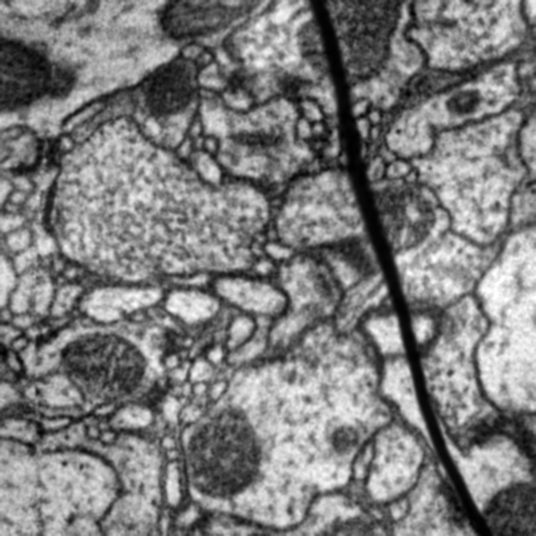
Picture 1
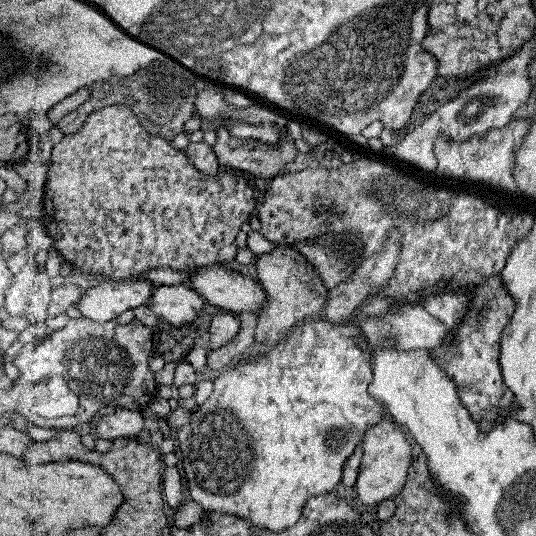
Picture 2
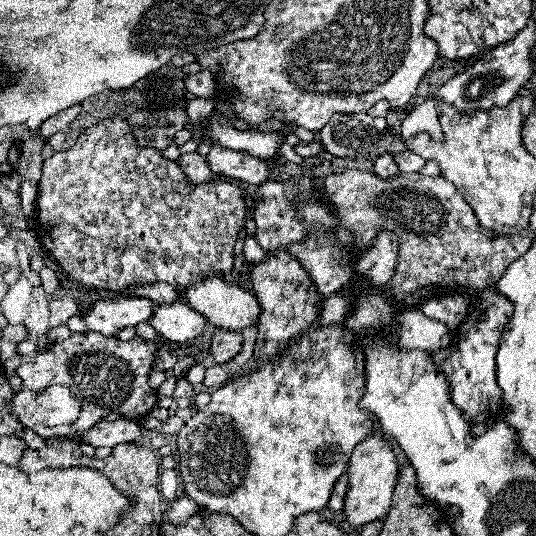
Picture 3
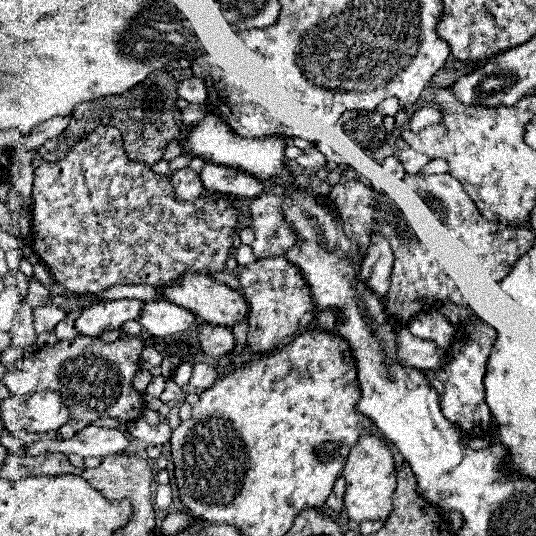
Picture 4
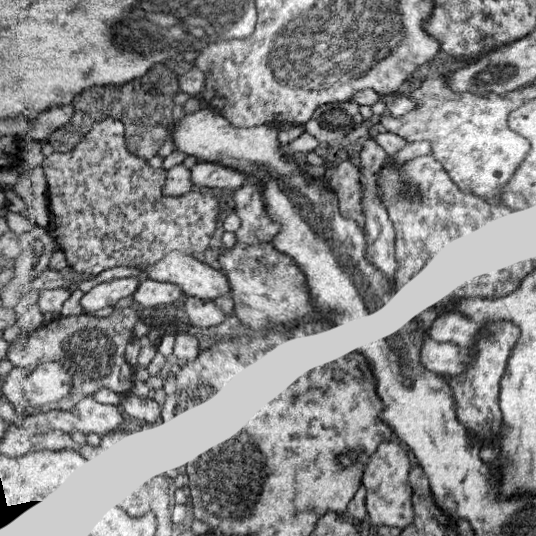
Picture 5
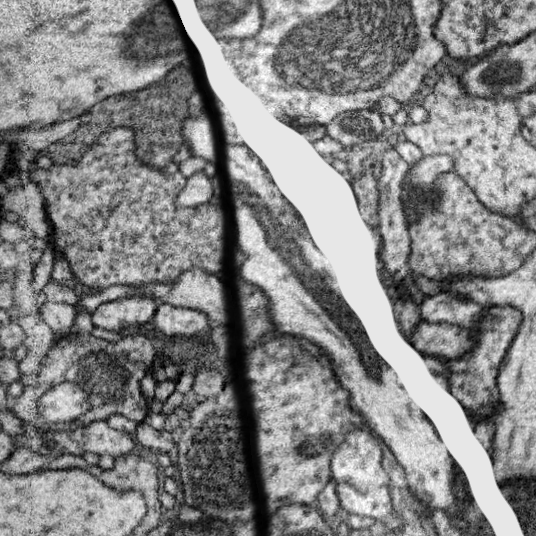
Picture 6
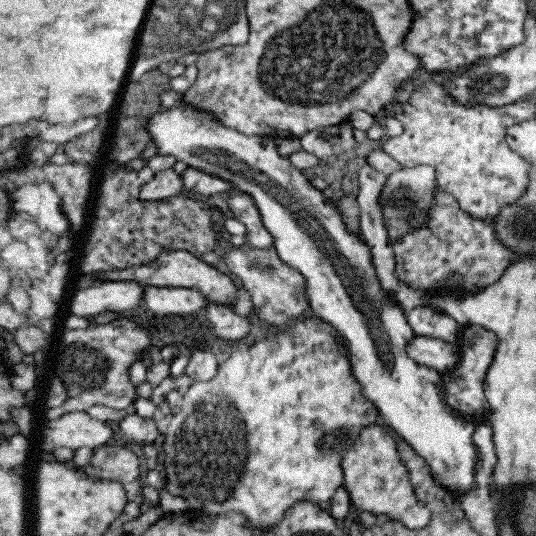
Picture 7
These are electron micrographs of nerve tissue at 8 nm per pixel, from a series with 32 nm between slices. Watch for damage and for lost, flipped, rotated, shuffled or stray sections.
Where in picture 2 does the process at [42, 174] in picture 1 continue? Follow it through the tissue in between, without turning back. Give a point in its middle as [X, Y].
[35, 176]

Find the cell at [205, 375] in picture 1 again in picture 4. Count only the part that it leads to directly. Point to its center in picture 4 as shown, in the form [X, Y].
[173, 393]

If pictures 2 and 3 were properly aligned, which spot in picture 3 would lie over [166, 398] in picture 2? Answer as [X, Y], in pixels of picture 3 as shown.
[165, 407]

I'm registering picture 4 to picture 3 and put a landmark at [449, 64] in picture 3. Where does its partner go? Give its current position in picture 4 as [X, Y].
[460, 65]

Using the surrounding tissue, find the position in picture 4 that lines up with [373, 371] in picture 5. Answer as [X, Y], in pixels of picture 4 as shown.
[352, 357]

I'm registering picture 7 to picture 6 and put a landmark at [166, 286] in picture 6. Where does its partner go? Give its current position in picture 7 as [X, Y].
[148, 270]

